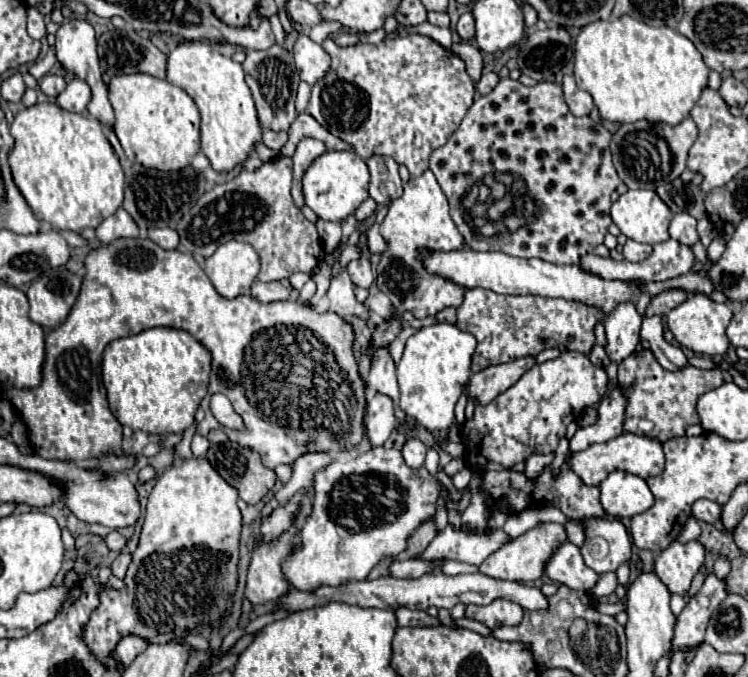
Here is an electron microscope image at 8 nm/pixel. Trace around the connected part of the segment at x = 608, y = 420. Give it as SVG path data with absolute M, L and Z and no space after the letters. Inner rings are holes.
M616 386L610 394L606 394L596 410L598 410L598 420L592 426L578 428L578 432L570 440L572 452L584 450L594 442L612 440L624 432L626 394L624 394L622 386Z

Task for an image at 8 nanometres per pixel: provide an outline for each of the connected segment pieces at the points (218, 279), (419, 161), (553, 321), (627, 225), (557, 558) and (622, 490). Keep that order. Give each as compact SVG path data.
M226 242L206 258L204 272L212 280L214 288L224 298L236 298L250 294L250 286L260 270L258 254L244 242Z
M422 34L390 38L378 44L358 42L354 46L338 46L332 38L326 38L322 48L330 54L332 64L326 76L312 86L306 112L328 132L352 144L354 152L364 160L372 154L392 156L398 164L404 164L412 176L422 174L428 168L430 154L448 142L472 106L476 90L474 82L466 74L464 62Z
M470 288L464 292L464 302L458 306L456 326L476 336L478 346L472 356L472 372L480 372L488 366L506 364L558 346L566 346L568 350L588 356L596 346L594 328L604 322L604 318L606 314L598 306L588 306L576 300L542 296L498 296L486 288Z
M628 190L612 204L612 222L620 228L620 232L624 236L628 236L636 242L658 244L658 242L668 240L670 238L670 234L668 234L670 218L672 218L670 208L652 190Z
M570 540L558 544L558 548L544 566L544 574L550 580L564 584L572 590L586 590L586 592L598 580L598 574L584 564L580 548L574 546Z
M612 472L600 484L600 502L608 516L632 518L654 504L654 496L648 484L628 472Z

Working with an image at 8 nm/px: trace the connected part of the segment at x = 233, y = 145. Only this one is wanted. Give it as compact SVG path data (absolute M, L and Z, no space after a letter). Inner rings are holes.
M180 42L168 52L166 72L166 80L180 86L200 110L202 152L210 160L212 168L222 172L242 164L254 150L254 142L262 136L252 94L244 82L242 66L236 64L230 56L224 56L218 46L210 42Z

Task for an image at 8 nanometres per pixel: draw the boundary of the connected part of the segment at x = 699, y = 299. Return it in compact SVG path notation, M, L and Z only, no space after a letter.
M688 294L686 302L682 302L680 306L676 306L666 314L668 328L674 334L676 342L682 348L694 350L696 354L704 356L718 356L728 350L730 342L726 338L726 326L730 324L730 320L732 320L732 310L728 308L728 304L718 304L706 298L704 294Z

